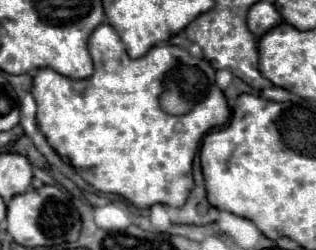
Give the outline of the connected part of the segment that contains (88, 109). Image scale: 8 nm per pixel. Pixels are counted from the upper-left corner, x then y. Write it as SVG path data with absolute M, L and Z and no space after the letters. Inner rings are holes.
M101 24L101 26L97 26L97 28L95 28L95 30L93 30L93 34L91 34L91 38L89 38L89 52L91 52L91 58L93 58L93 62L95 62L95 72L93 72L93 76L91 76L91 78L85 78L85 80L69 80L69 78L67 78L67 76L61 76L61 74L57 74L57 72L55 72L55 70L51 70L51 68L41 68L41 70L39 70L39 72L37 72L37 76L35 76L35 78L33 78L33 88L31 88L31 94L33 94L33 98L35 98L35 102L37 102L37 122L39 122L39 128L41 128L41 132L43 132L43 134L45 134L45 138L47 138L47 142L49 142L49 144L51 144L51 148L53 148L53 150L55 150L55 152L57 152L57 154L59 154L59 156L61 156L61 158L65 158L65 160L67 160L67 158L69 158L69 162L71 162L71 166L73 166L73 168L75 168L75 170L93 170L93 172L79 172L79 176L81 176L81 178L83 178L83 180L85 180L85 182L89 182L89 184L91 184L91 186L93 186L93 188L95 188L95 190L99 190L99 192L105 192L105 194L109 194L109 192L111 192L111 194L119 194L119 196L123 196L123 198L125 198L125 200L127 200L127 202L131 202L131 204L133 204L133 206L137 206L137 208L149 208L149 206L153 206L153 204L167 204L167 206L175 206L175 208L181 208L181 206L183 206L183 204L185 204L185 202L187 202L187 196L189 196L189 192L191 192L191 190L193 190L193 186L195 186L195 184L193 184L193 174L191 174L191 170L193 170L193 158L195 158L195 152L197 152L197 150L198 150L198 147L199 147L199 143L200 143L200 142L201 142L201 141L202 141L202 139L203 139L203 137L204 137L204 136L205 136L205 134L207 134L207 132L209 132L209 128L215 128L215 126L223 126L223 124L225 124L225 122L227 122L227 120L229 120L229 116L231 116L231 112L229 112L229 106L227 106L227 100L225 100L225 96L223 96L223 92L221 92L221 90L219 90L219 88L217 88L217 84L215 84L215 70L213 70L213 66L211 66L211 64L209 64L209 62L207 62L207 60L199 60L199 58L193 58L193 56L191 56L191 54L189 54L189 52L187 52L187 50L181 50L181 48L179 48L179 46L173 46L173 44L159 44L159 46L155 46L155 48L151 48L151 50L149 50L149 52L147 52L147 54L145 54L145 56L143 56L143 58L139 58L139 60L131 60L131 58L129 58L129 56L127 56L127 52L125 52L125 44L123 44L123 42L121 42L121 38L119 38L119 34L117 34L117 32L115 32L115 28L113 28L113 26L109 26L109 24ZM171 68L173 68L173 70L175 70L175 72L177 72L177 70L179 70L179 72L181 72L181 74L183 74L183 78L191 78L191 98L193 98L193 102L195 102L195 106L193 106L193 110L189 110L189 112L187 112L187 114L183 114L183 116L171 116L171 114L167 114L167 112L163 112L163 110L161 110L161 108L159 108L159 96L161 96L161 94L163 94L163 78L165 78L165 70L171 70Z

